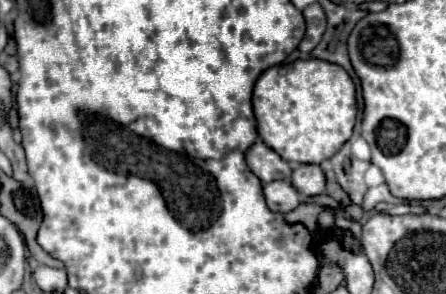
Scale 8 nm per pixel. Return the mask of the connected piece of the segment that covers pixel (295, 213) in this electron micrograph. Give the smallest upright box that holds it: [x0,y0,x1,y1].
[284,203,324,233]

